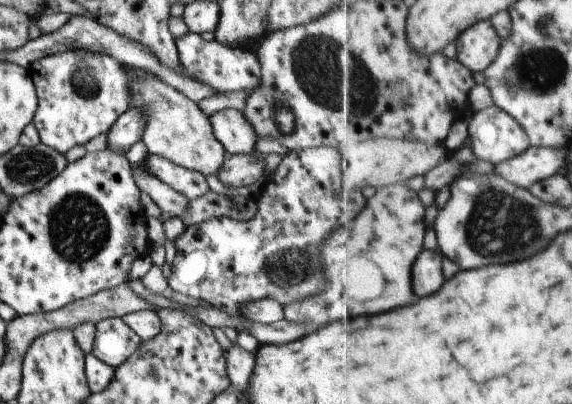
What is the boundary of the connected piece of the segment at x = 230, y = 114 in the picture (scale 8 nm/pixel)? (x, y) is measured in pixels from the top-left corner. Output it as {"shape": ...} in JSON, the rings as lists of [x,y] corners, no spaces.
{"shape":[[[224,109],[209,117],[215,139],[227,154],[250,154],[255,151],[257,137],[253,126],[236,109]]]}

